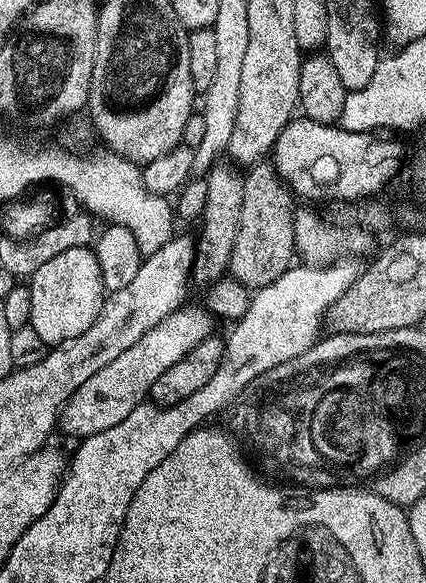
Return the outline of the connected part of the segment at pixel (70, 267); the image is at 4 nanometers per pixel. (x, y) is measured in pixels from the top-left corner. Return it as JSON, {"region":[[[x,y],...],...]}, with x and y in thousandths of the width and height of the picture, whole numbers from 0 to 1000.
{"region":[[[171,424],[162,431],[143,431],[143,437],[115,444],[115,451],[103,451],[73,473],[68,494],[77,513],[70,557],[115,595],[181,581],[209,568],[209,561],[218,561],[232,545],[246,515],[237,458],[214,424]]]}

